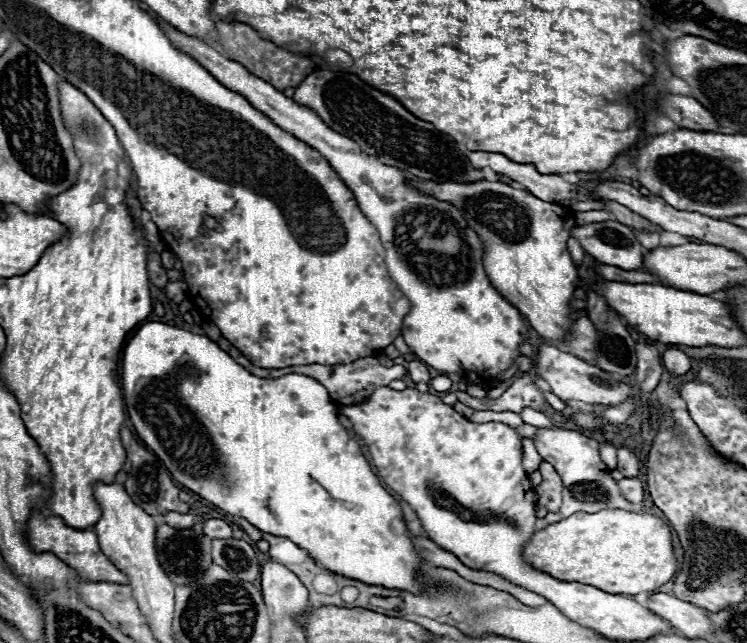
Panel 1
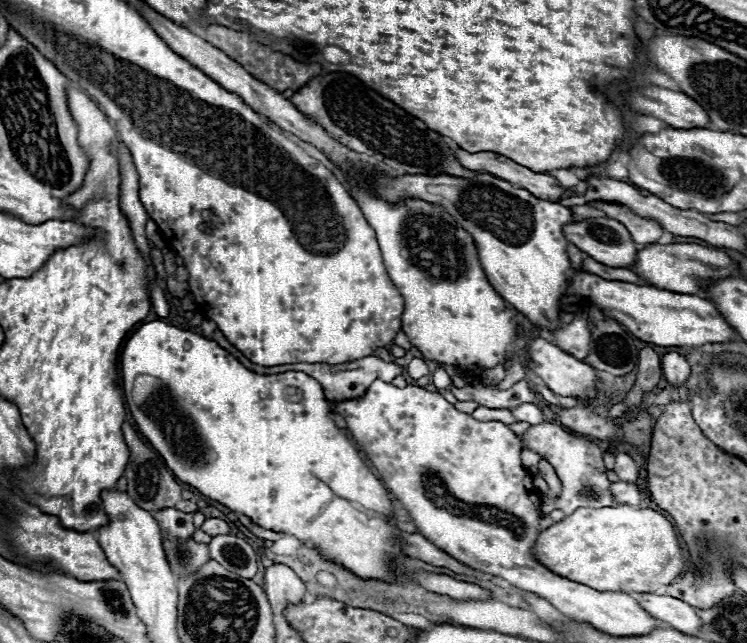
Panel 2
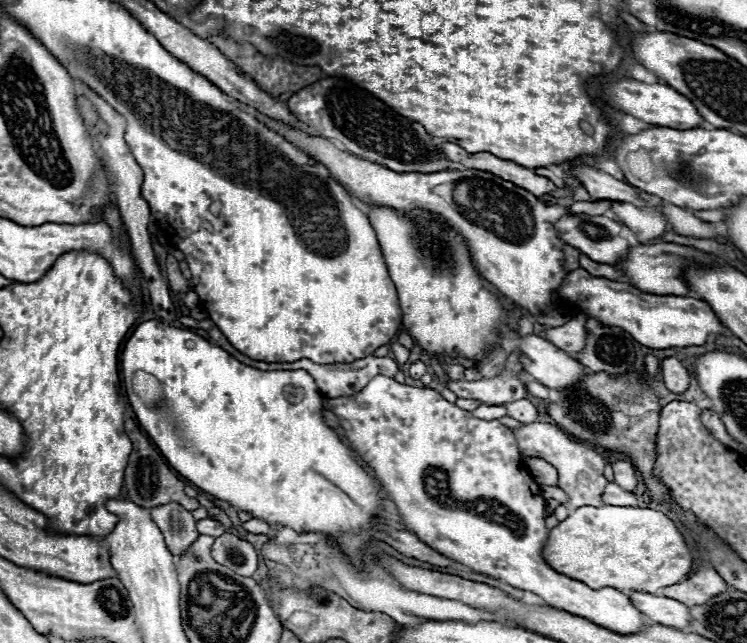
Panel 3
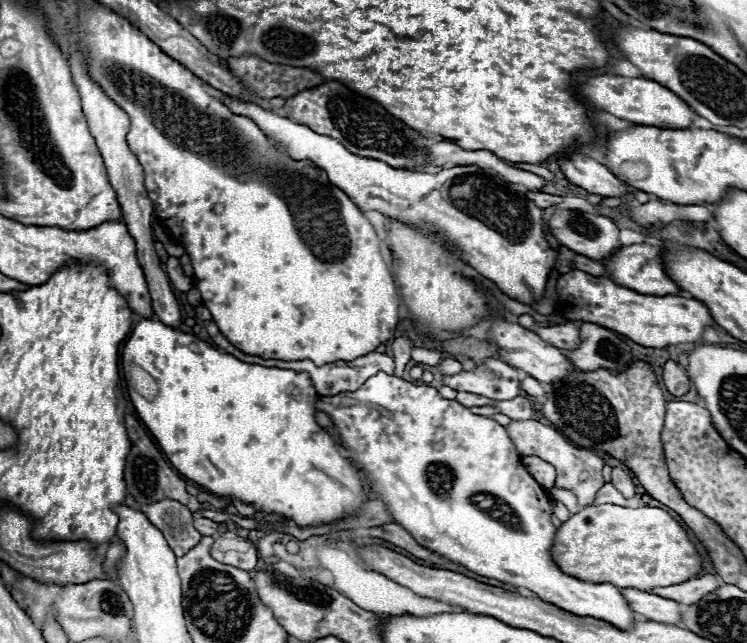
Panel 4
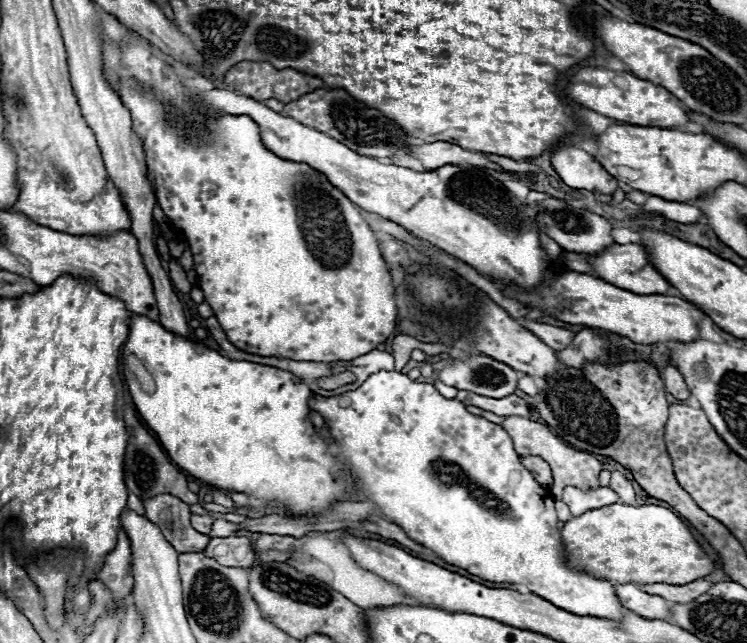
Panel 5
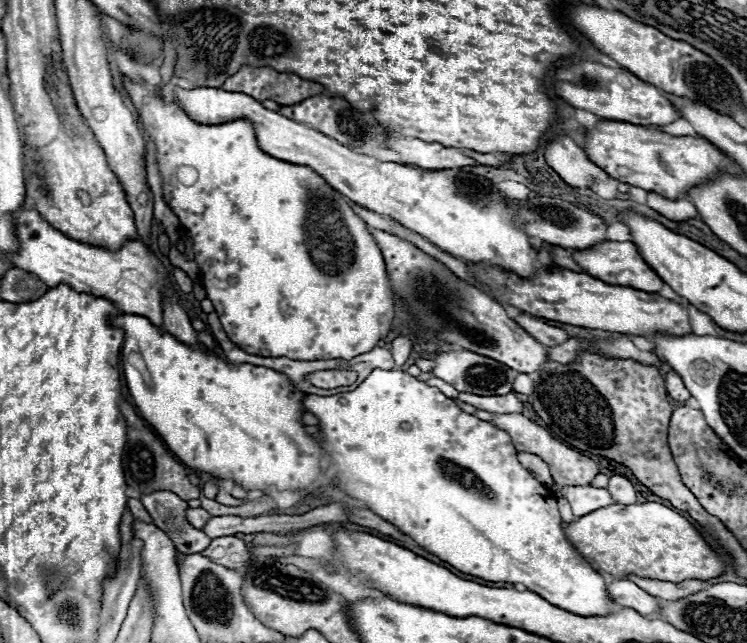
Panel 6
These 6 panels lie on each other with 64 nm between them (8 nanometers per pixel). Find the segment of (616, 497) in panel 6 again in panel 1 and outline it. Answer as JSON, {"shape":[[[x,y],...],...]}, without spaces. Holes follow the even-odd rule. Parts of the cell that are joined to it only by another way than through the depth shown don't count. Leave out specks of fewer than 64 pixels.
{"shape":[[[626,448],[618,450],[618,470],[622,470],[624,478],[636,478],[638,476],[638,460]]]}

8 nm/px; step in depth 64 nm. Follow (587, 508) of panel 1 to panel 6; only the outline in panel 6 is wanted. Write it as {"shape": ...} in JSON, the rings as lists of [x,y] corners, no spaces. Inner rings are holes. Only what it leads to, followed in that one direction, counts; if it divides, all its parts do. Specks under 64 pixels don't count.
{"shape":[[[494,414],[492,418],[492,424],[504,432],[510,434],[514,446],[518,452],[532,452],[536,456],[540,456],[548,466],[550,466],[550,472],[552,472],[552,478],[558,486],[580,486],[580,484],[590,484],[594,480],[594,476],[598,474],[598,464],[586,456],[582,456],[580,452],[560,444],[558,440],[554,440],[550,436],[548,430],[540,428],[536,422],[524,418],[522,414]]]}

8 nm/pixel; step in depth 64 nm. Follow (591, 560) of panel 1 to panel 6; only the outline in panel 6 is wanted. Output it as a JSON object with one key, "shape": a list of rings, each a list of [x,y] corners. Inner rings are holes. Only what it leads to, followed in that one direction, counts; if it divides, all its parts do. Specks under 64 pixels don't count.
{"shape":[[[660,502],[632,506],[610,504],[568,524],[566,536],[586,560],[592,558],[598,572],[612,574],[614,578],[636,574],[654,580],[682,582],[718,578],[728,570],[726,562],[688,522],[688,518]]]}

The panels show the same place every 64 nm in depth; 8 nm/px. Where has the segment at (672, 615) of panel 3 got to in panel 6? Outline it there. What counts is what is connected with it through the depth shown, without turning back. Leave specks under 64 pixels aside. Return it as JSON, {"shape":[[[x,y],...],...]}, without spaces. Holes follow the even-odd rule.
{"shape":[[[612,580],[610,584],[606,584],[606,592],[618,606],[636,608],[636,612],[640,612],[642,616],[656,614],[660,608],[658,598],[646,594],[630,580]]]}

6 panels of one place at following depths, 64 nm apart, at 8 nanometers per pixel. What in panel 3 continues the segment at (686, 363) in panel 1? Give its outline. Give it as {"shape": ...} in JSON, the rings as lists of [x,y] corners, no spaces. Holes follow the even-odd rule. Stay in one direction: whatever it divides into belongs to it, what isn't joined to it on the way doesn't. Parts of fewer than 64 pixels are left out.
{"shape":[[[666,358],[662,362],[662,374],[664,374],[664,384],[670,392],[682,394],[682,392],[688,390],[690,376],[688,376],[688,370],[684,368],[684,364],[678,358]]]}

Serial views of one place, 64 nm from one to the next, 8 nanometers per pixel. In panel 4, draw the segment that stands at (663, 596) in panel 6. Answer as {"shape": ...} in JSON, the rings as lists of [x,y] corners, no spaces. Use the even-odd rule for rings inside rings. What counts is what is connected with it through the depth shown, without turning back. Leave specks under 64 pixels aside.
{"shape":[[[700,574],[684,584],[674,584],[674,586],[662,586],[662,588],[654,588],[650,590],[652,594],[658,594],[658,596],[664,596],[668,600],[676,600],[680,604],[696,604],[696,600],[700,600],[702,596],[714,592],[716,588],[720,586],[718,578],[712,576],[712,574]]]}

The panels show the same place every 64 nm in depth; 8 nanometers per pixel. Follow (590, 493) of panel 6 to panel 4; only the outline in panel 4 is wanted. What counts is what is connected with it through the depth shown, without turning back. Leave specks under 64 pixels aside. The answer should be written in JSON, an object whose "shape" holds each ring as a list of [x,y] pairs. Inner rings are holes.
{"shape":[[[604,484],[598,490],[592,504],[630,504],[630,500],[620,496],[620,492],[616,492],[616,488],[612,488],[612,484]],[[550,488],[548,490],[550,492],[550,496],[554,498],[554,500],[558,500],[558,502],[562,502],[562,504],[566,504],[568,506],[568,510],[570,510],[570,514],[576,514],[576,512],[580,512],[584,506],[580,506],[578,504],[578,498],[574,496],[574,492],[570,492],[570,490],[556,490],[556,488]]]}

